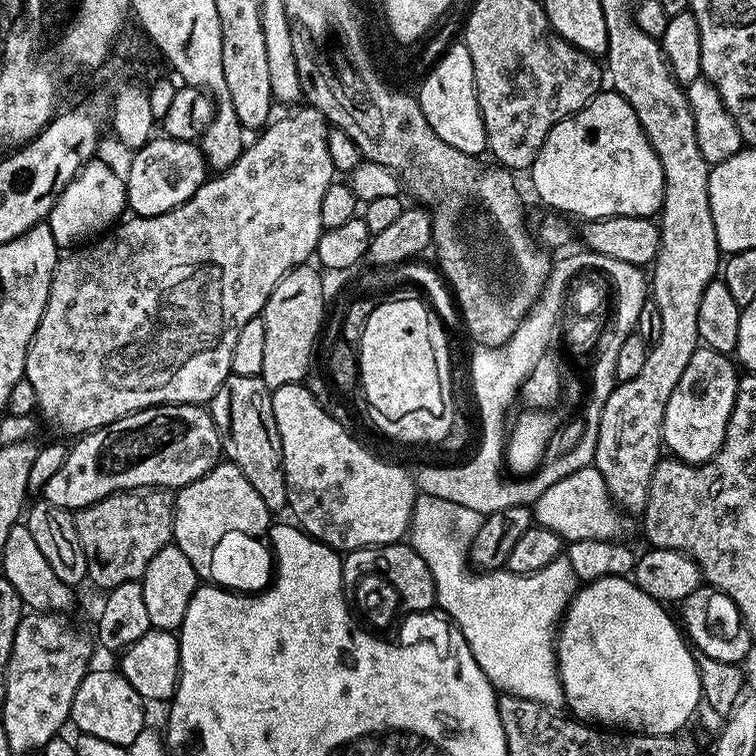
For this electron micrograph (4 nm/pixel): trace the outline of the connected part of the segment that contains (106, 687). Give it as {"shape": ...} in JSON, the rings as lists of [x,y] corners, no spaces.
{"shape":[[[90,670],[82,678],[78,686],[78,694],[72,699],[71,723],[76,723],[76,732],[80,734],[94,734],[94,738],[103,738],[105,742],[118,742],[118,746],[128,748],[146,727],[144,720],[146,702],[126,682],[126,678],[119,671],[96,672]]]}

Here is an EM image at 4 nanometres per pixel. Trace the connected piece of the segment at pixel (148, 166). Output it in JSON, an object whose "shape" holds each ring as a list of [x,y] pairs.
{"shape":[[[161,135],[135,149],[131,156],[124,192],[128,196],[127,207],[138,216],[166,214],[182,206],[204,185],[210,172],[204,162],[204,155],[191,140],[171,140],[170,137]]]}

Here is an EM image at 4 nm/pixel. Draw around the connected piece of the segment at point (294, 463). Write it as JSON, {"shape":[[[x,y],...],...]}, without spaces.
{"shape":[[[291,384],[275,389],[272,393],[272,405],[274,406],[274,422],[278,422],[278,434],[282,438],[282,458],[284,459],[284,481],[286,482],[286,498],[288,499],[288,508],[290,512],[296,515],[295,523],[304,531],[309,532],[316,540],[321,540],[323,544],[328,544],[341,553],[347,554],[356,548],[369,548],[375,544],[394,544],[403,541],[409,535],[412,527],[412,511],[414,502],[418,495],[416,482],[411,471],[407,472],[400,464],[387,464],[384,460],[379,460],[376,456],[371,456],[358,441],[351,435],[349,429],[344,428],[310,394],[310,390],[303,384]]]}

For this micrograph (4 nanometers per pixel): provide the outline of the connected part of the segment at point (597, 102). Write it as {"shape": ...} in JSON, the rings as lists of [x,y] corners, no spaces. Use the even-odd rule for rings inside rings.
{"shape":[[[601,90],[585,108],[578,110],[570,118],[558,122],[546,138],[538,158],[530,169],[532,188],[536,196],[556,214],[569,212],[581,216],[581,221],[601,220],[607,216],[647,216],[655,217],[664,201],[664,179],[662,162],[650,146],[643,126],[638,122],[638,114],[614,90]]]}

